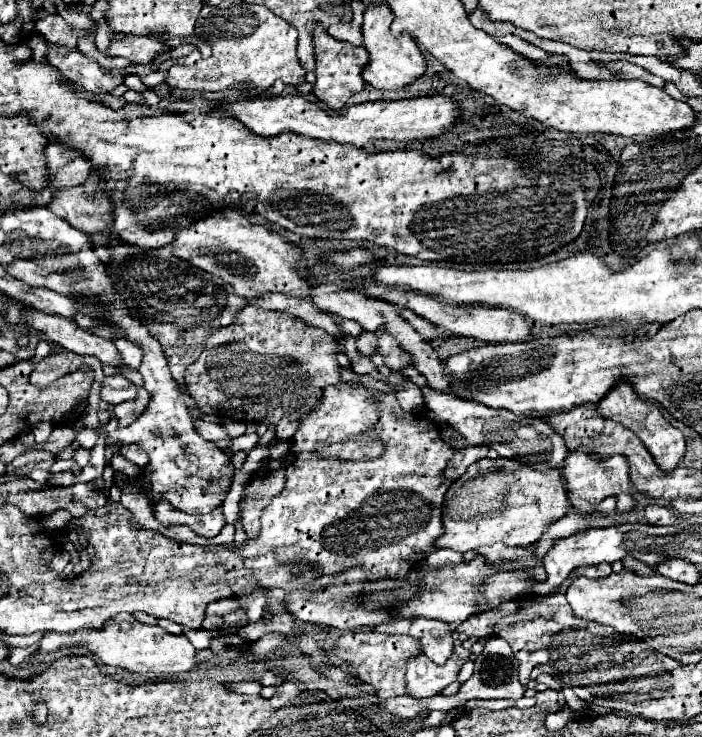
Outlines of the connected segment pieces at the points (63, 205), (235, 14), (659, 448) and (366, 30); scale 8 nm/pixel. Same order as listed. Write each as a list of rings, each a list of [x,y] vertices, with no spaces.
[[[83,186],[63,190],[53,198],[49,208],[71,226],[81,232],[103,232],[111,224],[111,206],[103,192],[97,192],[93,198],[85,196]]]
[[[221,2],[219,6],[205,6],[201,8],[201,14],[197,18],[197,26],[195,26],[195,36],[211,46],[211,58],[199,62],[197,66],[171,66],[165,72],[165,82],[171,88],[187,88],[187,90],[209,90],[209,92],[221,92],[227,88],[241,88],[241,86],[249,86],[251,92],[255,92],[257,96],[261,96],[267,88],[271,88],[271,84],[275,80],[283,80],[285,84],[301,84],[305,80],[305,70],[299,64],[297,58],[297,30],[287,24],[283,18],[275,16],[269,8],[265,6],[253,6],[253,4],[231,4],[231,2]]]
[[[619,380],[607,394],[605,398],[597,404],[597,410],[601,412],[601,416],[619,422],[621,426],[629,428],[631,432],[635,432],[639,436],[639,440],[645,444],[645,448],[653,454],[655,462],[663,468],[663,470],[673,470],[677,466],[677,462],[683,458],[685,454],[685,438],[683,432],[679,428],[673,428],[661,414],[661,410],[649,402],[649,400],[641,400],[639,394],[635,392],[633,384],[627,380]]]
[[[369,4],[363,14],[363,46],[369,52],[369,62],[363,68],[363,80],[381,90],[397,90],[417,80],[425,72],[425,58],[419,52],[415,40],[411,40],[411,36],[407,34],[393,36],[389,30],[391,22],[393,12],[387,4]]]

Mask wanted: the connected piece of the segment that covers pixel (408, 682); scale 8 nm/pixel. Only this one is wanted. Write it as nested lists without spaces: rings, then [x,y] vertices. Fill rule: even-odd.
[[[457,646],[445,666],[437,666],[423,654],[413,656],[405,668],[405,688],[415,698],[427,698],[439,694],[445,686],[457,680],[461,666],[469,660],[469,652]]]

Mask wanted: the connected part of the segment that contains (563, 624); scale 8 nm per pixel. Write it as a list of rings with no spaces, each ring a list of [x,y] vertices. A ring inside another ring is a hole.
[[[609,563],[580,566],[574,569],[560,585],[561,593],[537,596],[536,599],[534,597],[535,605],[526,606],[523,609],[520,609],[521,603],[527,601],[527,598],[504,602],[497,607],[504,607],[506,611],[509,611],[508,617],[507,612],[506,617],[501,620],[499,620],[501,616],[475,614],[475,616],[467,618],[465,622],[461,622],[455,630],[459,634],[467,634],[471,638],[489,638],[489,636],[493,636],[493,632],[495,632],[495,636],[505,638],[511,644],[511,648],[519,660],[519,680],[523,686],[529,682],[529,674],[531,674],[533,666],[537,666],[537,664],[557,664],[557,674],[559,674],[561,682],[567,686],[591,686],[591,684],[617,682],[617,680],[639,678],[639,676],[655,676],[655,674],[679,668],[677,660],[663,656],[661,652],[653,650],[647,642],[643,642],[635,636],[619,634],[611,626],[603,626],[593,620],[585,622],[585,620],[575,618],[564,595],[571,582],[581,576],[596,579],[607,577],[610,574],[612,574],[612,568]],[[509,620],[510,625],[517,625],[513,630],[495,630],[495,628],[509,626]]]

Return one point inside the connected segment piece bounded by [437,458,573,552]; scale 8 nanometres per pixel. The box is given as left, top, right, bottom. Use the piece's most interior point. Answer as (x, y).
(532, 497)

